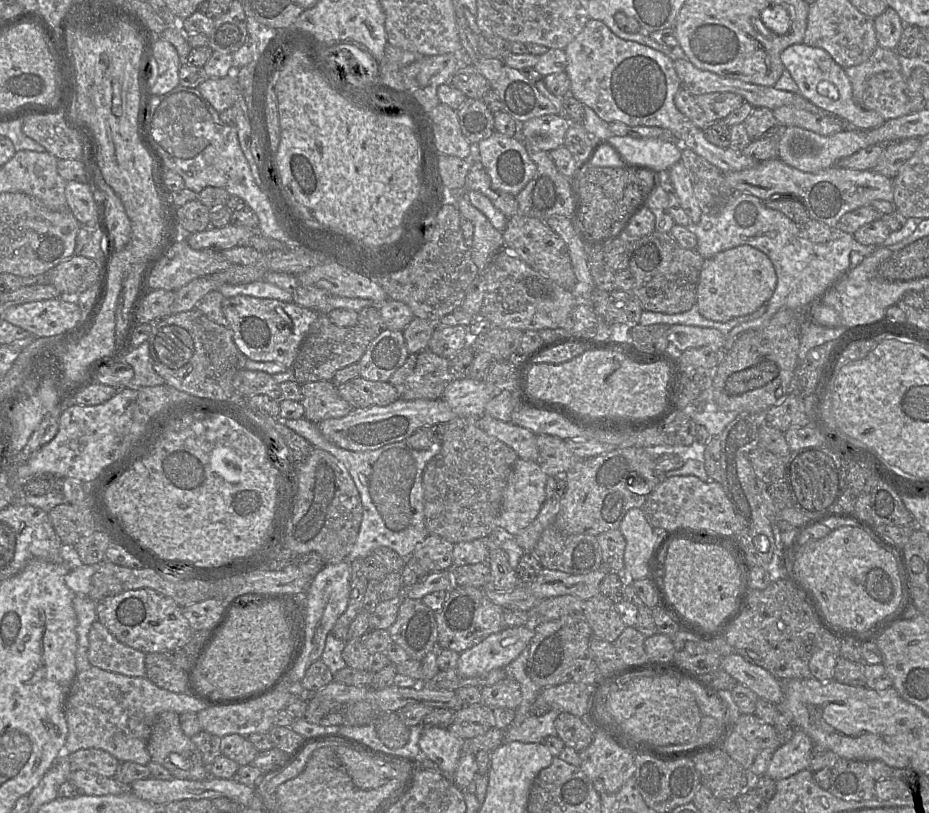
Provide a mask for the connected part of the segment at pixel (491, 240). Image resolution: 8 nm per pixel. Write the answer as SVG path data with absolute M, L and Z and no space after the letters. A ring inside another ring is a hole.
M467 193L457 198L456 207L458 208L462 218L466 218L472 222L474 226L473 244L471 247L471 257L479 271L485 270L495 255L504 248L503 232L498 231L479 209L474 207Z

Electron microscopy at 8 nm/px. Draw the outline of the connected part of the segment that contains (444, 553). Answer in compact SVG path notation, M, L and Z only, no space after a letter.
M431 534L416 545L412 556L430 573L450 570L453 566L453 548L453 543Z

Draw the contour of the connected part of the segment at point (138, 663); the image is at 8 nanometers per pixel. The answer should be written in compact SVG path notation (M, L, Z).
M99 620L92 623L88 641L92 666L130 677L146 676L146 653L120 642Z

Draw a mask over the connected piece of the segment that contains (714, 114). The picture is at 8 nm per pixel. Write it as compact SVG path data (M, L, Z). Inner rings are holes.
M731 92L702 94L695 96L695 100L708 123L724 120L745 102L740 95Z

